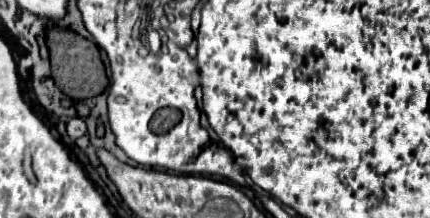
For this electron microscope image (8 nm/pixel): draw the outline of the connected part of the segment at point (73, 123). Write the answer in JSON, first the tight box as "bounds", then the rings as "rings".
{"bounds":[67,118,87,140],"rings":[[[69,118],[67,120],[67,134],[75,140],[75,138],[79,138],[79,136],[83,136],[87,132],[87,126],[85,126],[85,122],[81,120],[81,118]]]}

